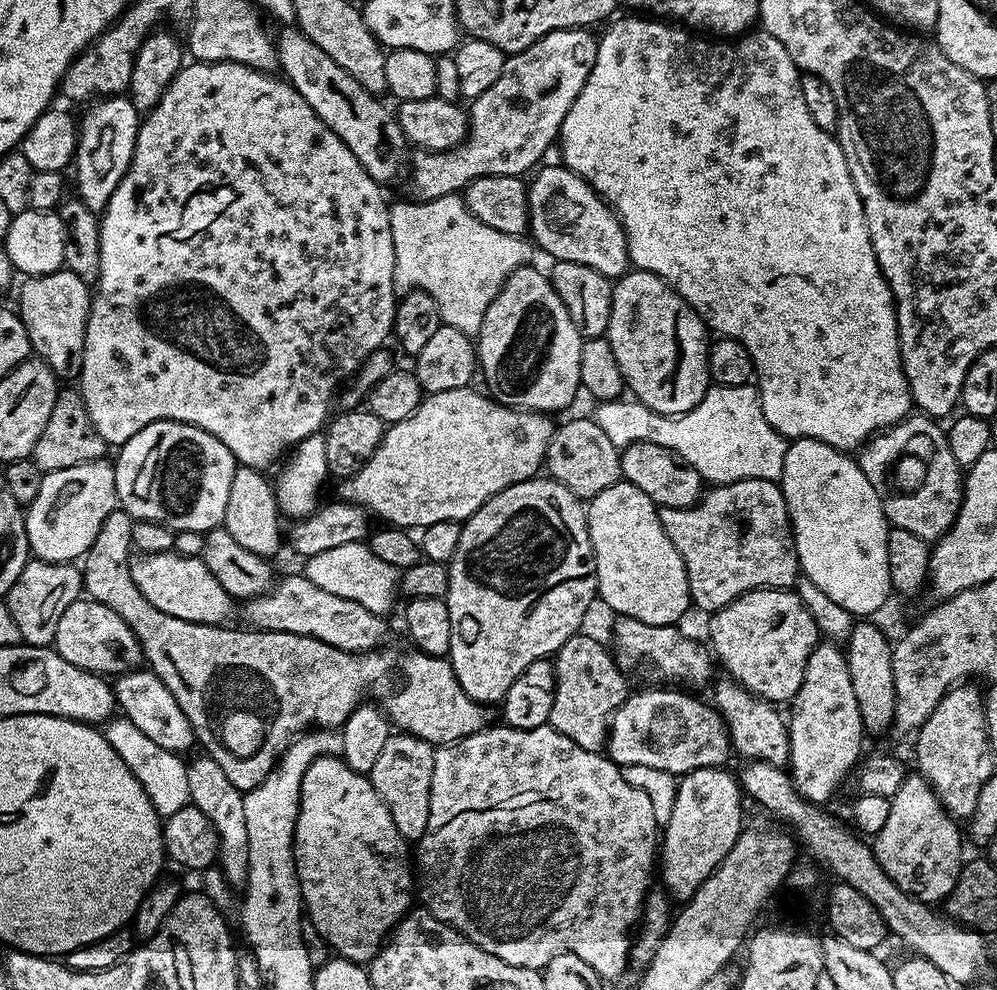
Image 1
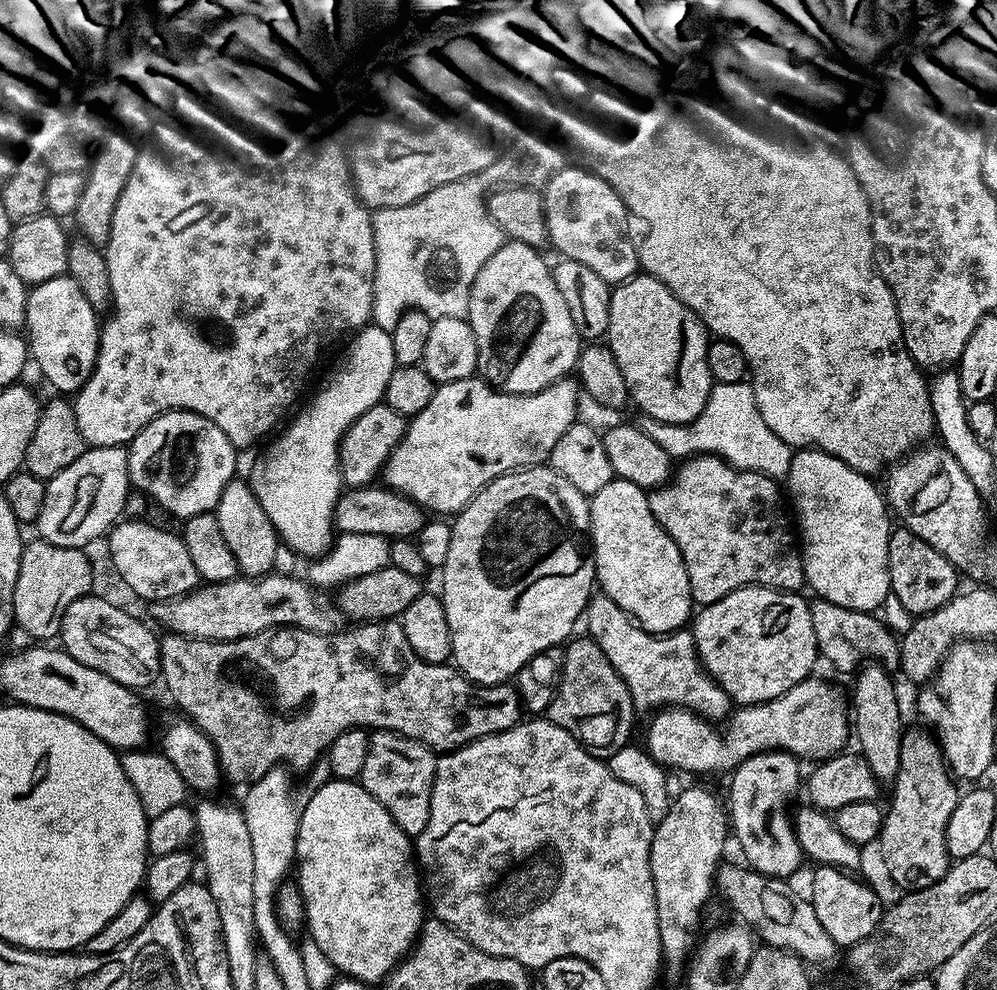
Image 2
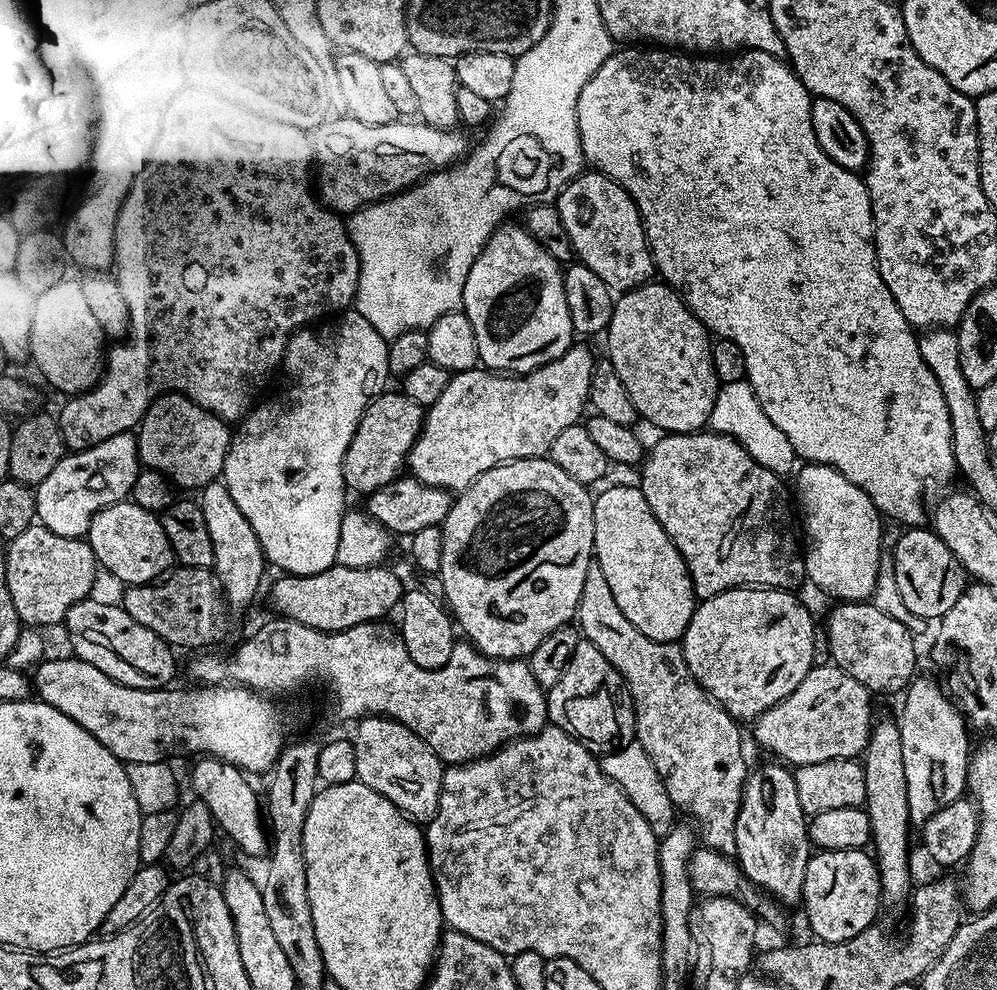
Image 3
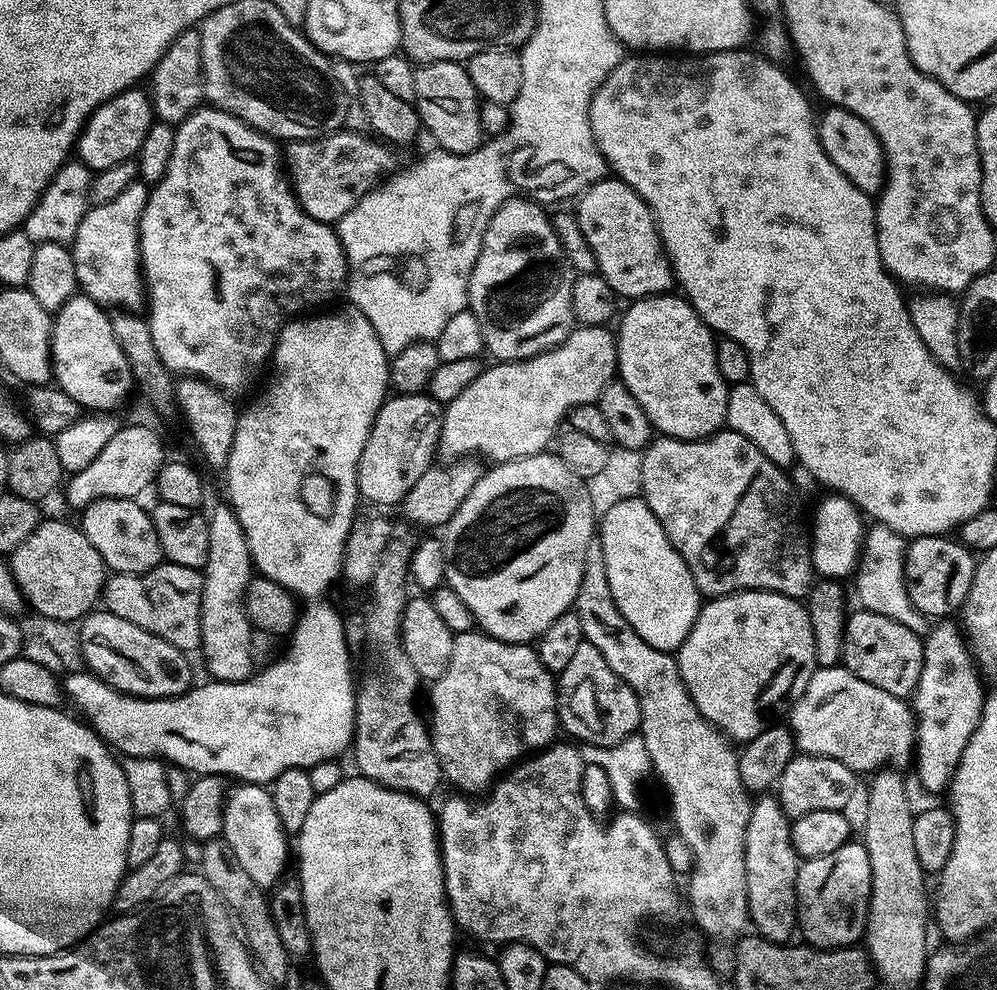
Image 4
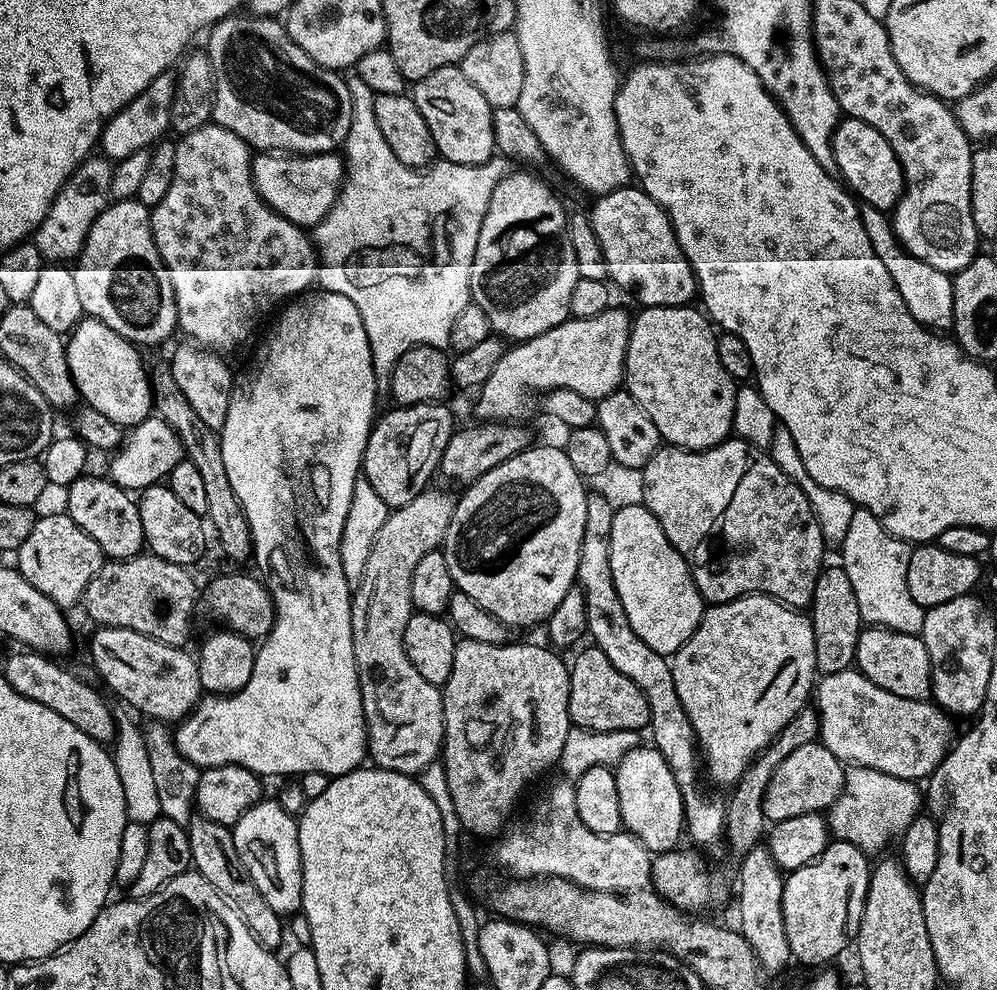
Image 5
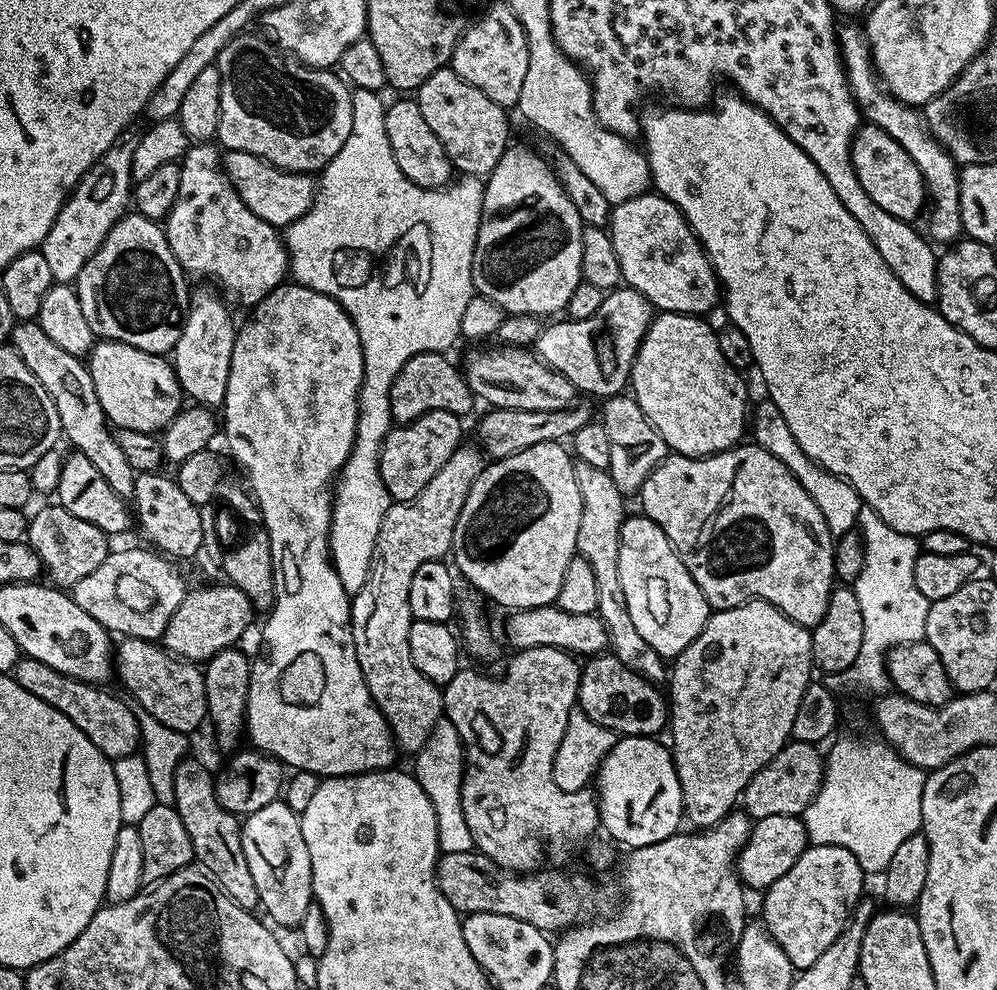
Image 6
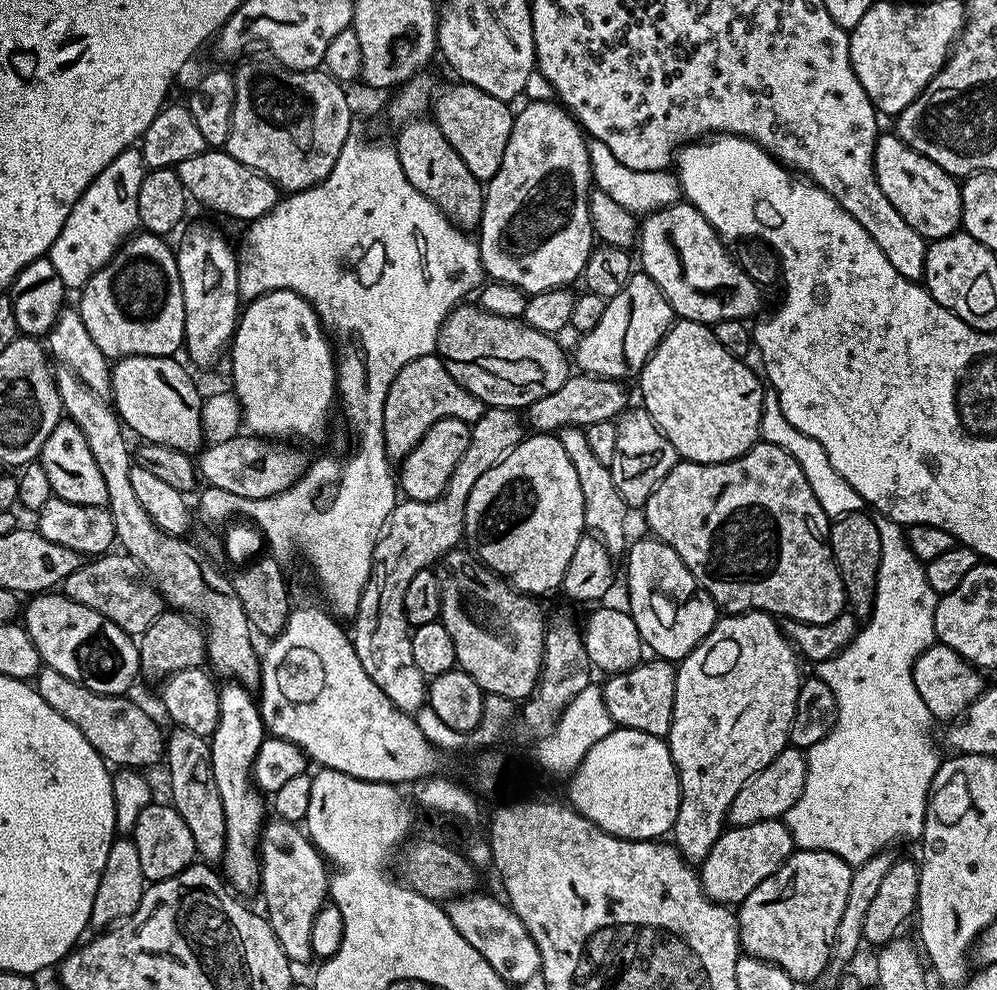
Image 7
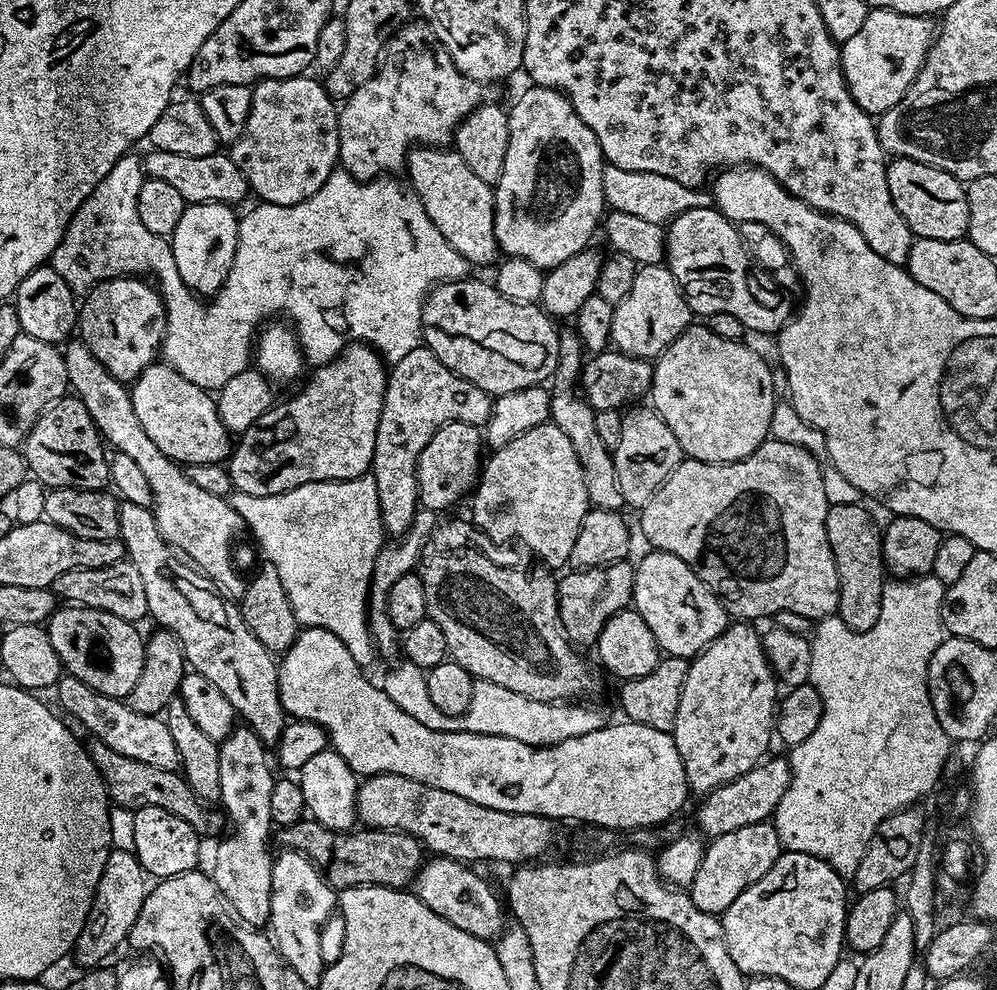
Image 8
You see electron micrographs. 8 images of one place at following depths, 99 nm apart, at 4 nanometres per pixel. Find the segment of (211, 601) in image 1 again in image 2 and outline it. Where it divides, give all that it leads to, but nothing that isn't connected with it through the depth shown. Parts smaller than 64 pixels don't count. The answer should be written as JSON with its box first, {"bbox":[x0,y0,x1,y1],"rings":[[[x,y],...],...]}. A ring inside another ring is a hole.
{"bbox":[106,519,201,602],"rings":[[[128,519],[113,524],[106,536],[108,556],[121,582],[144,600],[171,602],[178,596],[196,591],[201,579],[198,570],[194,570],[194,562],[190,562],[190,550],[186,550],[183,535],[176,533],[175,536],[144,520]]]}

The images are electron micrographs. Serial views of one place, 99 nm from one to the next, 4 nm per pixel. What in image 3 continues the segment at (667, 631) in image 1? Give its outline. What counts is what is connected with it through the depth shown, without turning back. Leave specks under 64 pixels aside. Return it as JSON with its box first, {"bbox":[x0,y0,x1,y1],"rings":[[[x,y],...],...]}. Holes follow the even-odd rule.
{"bbox":[575,563,750,853],"rings":[[[593,563],[586,570],[586,582],[582,582],[582,598],[576,607],[575,619],[580,620],[578,628],[583,639],[598,646],[598,650],[602,650],[602,654],[624,680],[625,689],[632,702],[632,711],[636,713],[635,739],[642,746],[642,750],[650,754],[650,762],[654,762],[672,803],[677,809],[684,811],[685,808],[688,811],[687,819],[699,843],[714,852],[735,853],[736,819],[744,779],[750,771],[750,764],[744,761],[744,748],[740,745],[741,725],[723,706],[716,703],[690,674],[686,658],[683,654],[678,654],[675,643],[663,644],[646,638],[646,634],[642,634],[642,630],[632,625],[630,618],[626,618],[622,610],[618,610],[618,602],[614,602],[614,594],[610,594],[610,586],[606,582],[606,574],[602,574],[602,566]]]}

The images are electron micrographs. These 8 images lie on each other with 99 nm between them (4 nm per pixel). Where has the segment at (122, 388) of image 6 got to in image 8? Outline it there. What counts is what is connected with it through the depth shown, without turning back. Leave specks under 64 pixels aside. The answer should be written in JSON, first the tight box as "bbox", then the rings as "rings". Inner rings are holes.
{"bbox":[130,362,234,466],"rings":[[[154,362],[130,385],[134,414],[142,422],[142,430],[162,454],[181,466],[218,464],[227,461],[234,447],[233,437],[220,421],[216,401],[205,389],[186,382],[178,370],[163,362]]]}

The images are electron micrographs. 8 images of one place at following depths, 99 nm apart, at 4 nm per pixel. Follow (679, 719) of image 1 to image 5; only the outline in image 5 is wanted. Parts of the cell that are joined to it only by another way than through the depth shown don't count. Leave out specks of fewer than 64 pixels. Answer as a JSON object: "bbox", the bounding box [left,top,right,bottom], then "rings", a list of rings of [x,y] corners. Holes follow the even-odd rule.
{"bbox":[814,667,953,782],"rings":[[[851,667],[840,673],[821,675],[814,688],[814,707],[820,715],[819,743],[834,754],[845,766],[869,768],[882,774],[890,774],[894,778],[913,782],[927,781],[932,771],[940,765],[953,743],[953,717],[943,708],[928,700],[911,700],[898,698],[898,694],[890,694],[890,690],[882,690],[882,686],[874,686],[870,678],[866,678]]]}

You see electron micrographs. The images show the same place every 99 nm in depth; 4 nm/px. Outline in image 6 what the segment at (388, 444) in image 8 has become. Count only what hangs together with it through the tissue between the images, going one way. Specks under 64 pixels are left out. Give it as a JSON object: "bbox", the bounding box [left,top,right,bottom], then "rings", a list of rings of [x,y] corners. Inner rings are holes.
{"bbox":[390,352,474,422],"rings":[[[423,352],[414,354],[402,370],[394,378],[394,386],[390,386],[390,410],[393,421],[407,422],[415,420],[417,416],[433,412],[434,410],[446,410],[453,412],[455,416],[467,417],[466,414],[472,408],[474,397],[472,388],[464,379],[464,373],[448,361],[447,355],[438,352]]]}

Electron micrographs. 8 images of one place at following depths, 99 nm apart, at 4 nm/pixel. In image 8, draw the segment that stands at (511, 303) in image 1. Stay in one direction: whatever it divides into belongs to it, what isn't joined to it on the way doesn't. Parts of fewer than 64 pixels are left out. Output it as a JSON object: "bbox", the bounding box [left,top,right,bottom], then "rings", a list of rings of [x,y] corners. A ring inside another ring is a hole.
{"bbox":[494,86,606,270],"rings":[[[528,86],[513,102],[508,114],[508,145],[502,174],[494,185],[496,209],[494,234],[499,251],[505,257],[529,260],[541,270],[549,270],[574,254],[587,249],[592,235],[597,235],[606,212],[602,174],[606,161],[598,146],[598,138],[574,110],[574,106],[557,88]]]}

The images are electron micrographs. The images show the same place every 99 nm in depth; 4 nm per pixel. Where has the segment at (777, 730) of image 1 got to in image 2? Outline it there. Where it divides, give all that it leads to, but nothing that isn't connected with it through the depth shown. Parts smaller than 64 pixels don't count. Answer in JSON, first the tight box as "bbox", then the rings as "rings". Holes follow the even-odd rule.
{"bbox":[726,750,806,878],"rings":[[[779,750],[759,752],[745,758],[730,776],[732,781],[728,784],[728,800],[726,796],[726,815],[730,821],[730,828],[734,833],[734,840],[740,843],[740,848],[744,851],[745,858],[743,857],[743,859],[746,861],[747,867],[754,872],[761,872],[763,876],[792,878],[792,875],[799,870],[800,863],[805,863],[806,860],[796,837],[794,816],[790,808],[788,812],[788,799],[799,788],[800,791],[802,788],[800,764],[801,761],[790,752],[781,752]]]}

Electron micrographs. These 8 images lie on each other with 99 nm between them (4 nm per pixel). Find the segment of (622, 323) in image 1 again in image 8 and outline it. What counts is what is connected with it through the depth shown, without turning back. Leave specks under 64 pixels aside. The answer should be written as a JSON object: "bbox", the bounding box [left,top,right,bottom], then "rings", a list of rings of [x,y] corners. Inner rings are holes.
{"bbox":[650,326,778,464],"rings":[[[689,326],[679,338],[668,347],[665,352],[661,352],[655,357],[654,367],[652,370],[652,390],[650,393],[651,407],[656,409],[656,413],[666,422],[666,426],[670,426],[670,430],[674,430],[674,438],[678,438],[680,443],[680,451],[685,457],[701,460],[702,462],[710,462],[711,464],[729,464],[735,460],[746,458],[754,450],[758,450],[758,446],[769,439],[770,436],[770,418],[774,418],[774,406],[778,399],[778,389],[774,386],[774,378],[772,377],[773,365],[767,364],[754,349],[744,340],[727,340],[726,338],[718,338],[718,334],[714,334],[707,326]]]}

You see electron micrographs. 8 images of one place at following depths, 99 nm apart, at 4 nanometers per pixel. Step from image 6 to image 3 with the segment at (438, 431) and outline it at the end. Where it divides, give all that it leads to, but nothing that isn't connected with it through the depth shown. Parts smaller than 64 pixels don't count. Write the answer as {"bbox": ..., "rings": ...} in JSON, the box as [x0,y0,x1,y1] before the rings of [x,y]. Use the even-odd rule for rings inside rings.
{"bbox":[344,390,425,494],"rings":[[[385,390],[373,399],[364,412],[360,428],[348,447],[348,459],[344,462],[344,482],[349,489],[363,494],[377,492],[401,479],[405,471],[408,456],[420,437],[424,426],[425,409],[420,404],[405,396],[403,391]]]}

